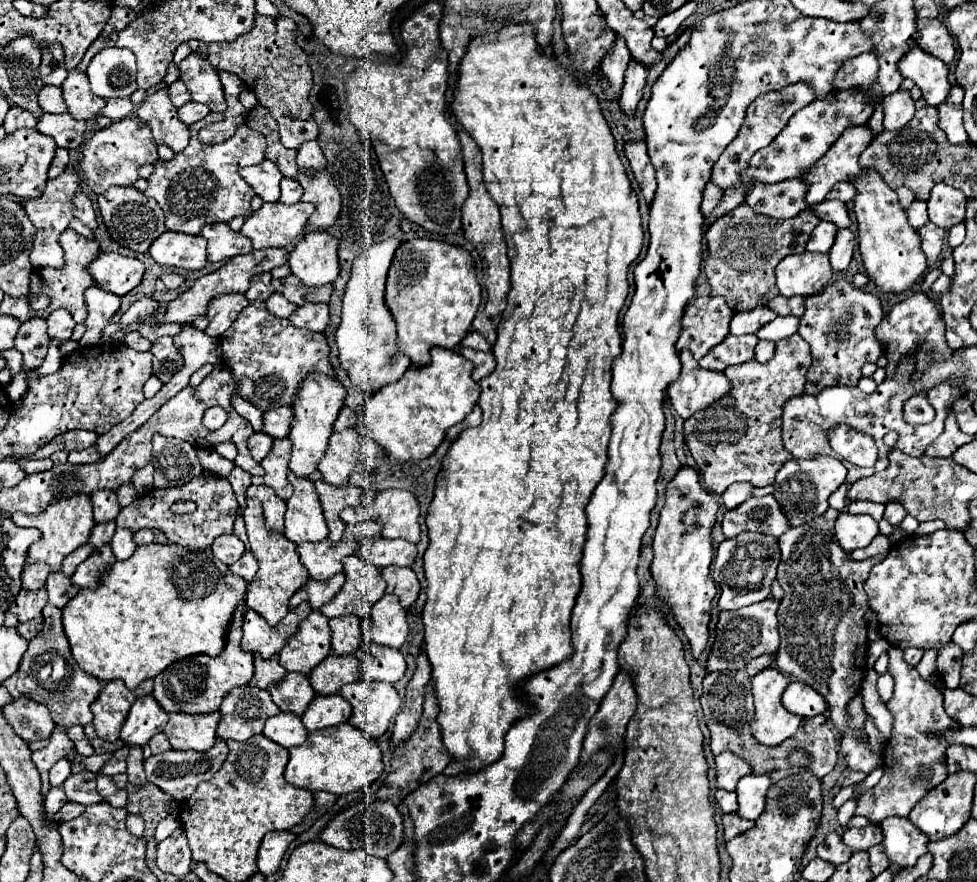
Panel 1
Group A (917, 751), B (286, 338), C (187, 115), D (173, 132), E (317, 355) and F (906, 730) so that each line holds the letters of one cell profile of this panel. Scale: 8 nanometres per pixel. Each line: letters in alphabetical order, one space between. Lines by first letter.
A F
B E
C
D

